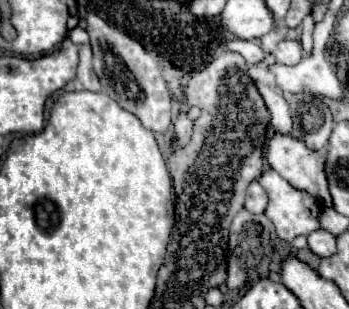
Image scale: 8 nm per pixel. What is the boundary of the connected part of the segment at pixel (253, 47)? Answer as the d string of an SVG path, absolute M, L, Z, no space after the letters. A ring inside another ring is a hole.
M231 40L231 42L225 42L225 48L243 54L243 58L245 58L249 64L259 64L259 62L263 62L263 58L265 58L259 42L255 42L255 40L253 40L253 42L247 42L247 40Z

